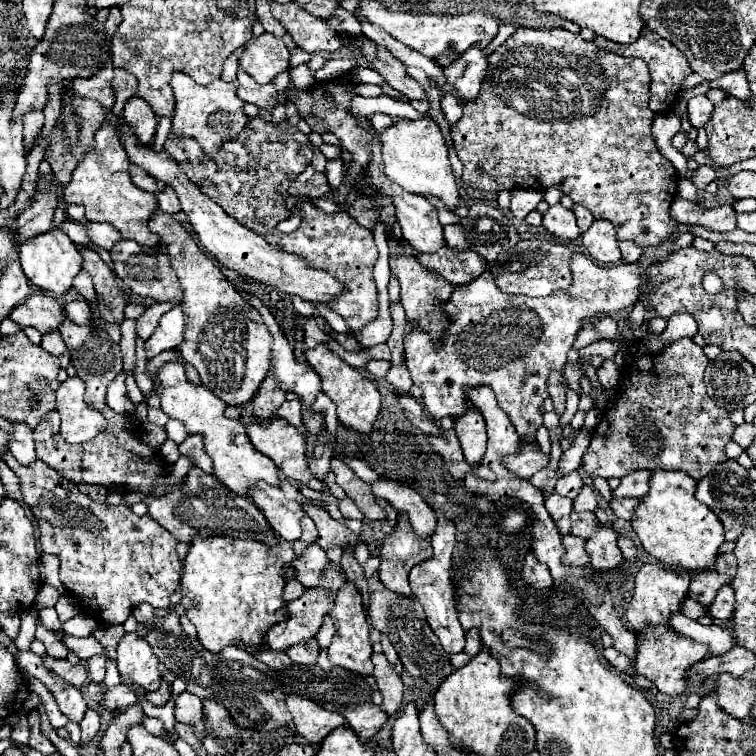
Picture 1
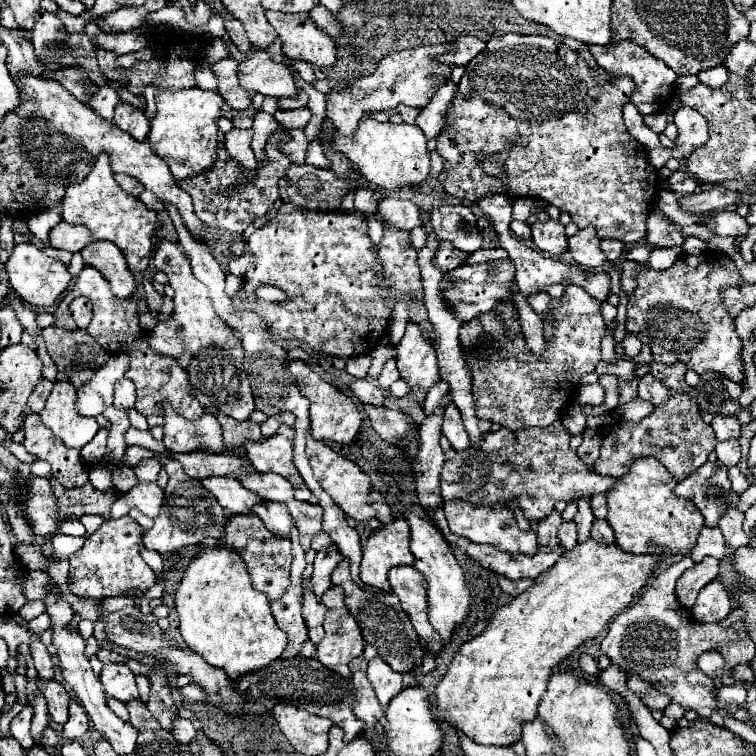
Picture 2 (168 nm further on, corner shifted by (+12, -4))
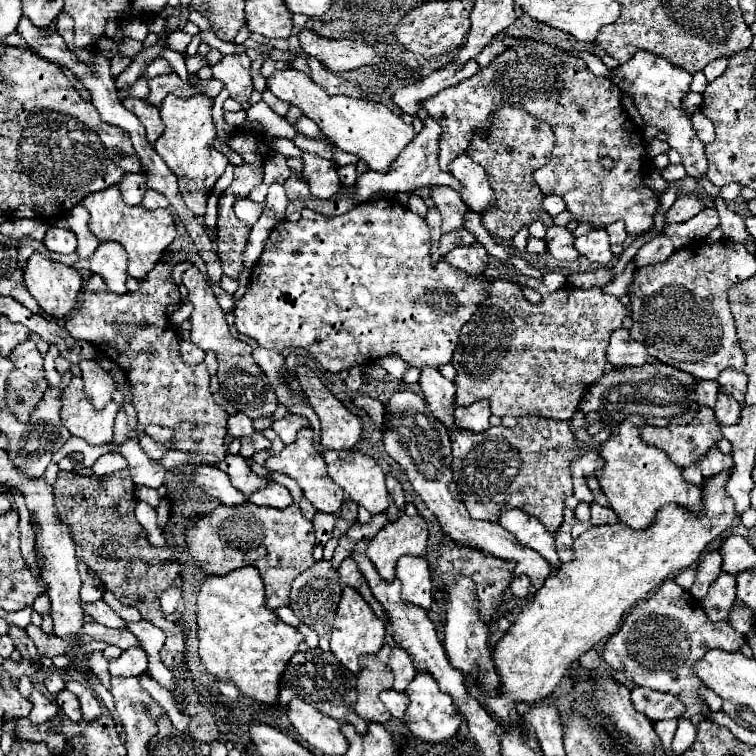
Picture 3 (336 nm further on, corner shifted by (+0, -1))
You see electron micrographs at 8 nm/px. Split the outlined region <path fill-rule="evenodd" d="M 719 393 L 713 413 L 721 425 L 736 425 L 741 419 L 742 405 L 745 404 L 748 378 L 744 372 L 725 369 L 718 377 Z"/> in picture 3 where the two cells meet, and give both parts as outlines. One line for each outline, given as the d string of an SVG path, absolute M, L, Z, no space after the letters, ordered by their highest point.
M725 369L718 377L719 392L725 393L725 396L733 397L737 403L745 404L745 394L747 391L748 378L744 372Z
M718 393L713 413L721 425L736 425L741 419L742 405L733 400L733 397L725 396L725 393Z

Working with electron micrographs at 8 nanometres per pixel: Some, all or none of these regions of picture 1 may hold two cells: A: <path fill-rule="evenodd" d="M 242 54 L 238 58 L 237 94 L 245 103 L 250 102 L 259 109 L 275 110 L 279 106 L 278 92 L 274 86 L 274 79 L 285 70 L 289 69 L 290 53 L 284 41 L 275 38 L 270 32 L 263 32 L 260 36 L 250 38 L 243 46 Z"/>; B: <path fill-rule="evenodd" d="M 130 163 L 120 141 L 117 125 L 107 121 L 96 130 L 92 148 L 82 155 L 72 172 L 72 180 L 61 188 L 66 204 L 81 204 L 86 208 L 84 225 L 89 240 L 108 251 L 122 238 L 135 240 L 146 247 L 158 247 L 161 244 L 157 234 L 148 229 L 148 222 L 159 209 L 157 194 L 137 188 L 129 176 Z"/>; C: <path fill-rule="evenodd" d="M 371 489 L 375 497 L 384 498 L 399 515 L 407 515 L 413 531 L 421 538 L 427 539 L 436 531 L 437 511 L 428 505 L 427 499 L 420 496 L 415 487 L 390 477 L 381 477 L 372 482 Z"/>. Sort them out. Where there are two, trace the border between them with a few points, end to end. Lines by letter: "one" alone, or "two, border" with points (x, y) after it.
A: two, border (238, 69), (243, 69), (257, 83), (262, 84), (273, 81)
B: two, border (85, 222), (109, 223), (123, 237)
C: one

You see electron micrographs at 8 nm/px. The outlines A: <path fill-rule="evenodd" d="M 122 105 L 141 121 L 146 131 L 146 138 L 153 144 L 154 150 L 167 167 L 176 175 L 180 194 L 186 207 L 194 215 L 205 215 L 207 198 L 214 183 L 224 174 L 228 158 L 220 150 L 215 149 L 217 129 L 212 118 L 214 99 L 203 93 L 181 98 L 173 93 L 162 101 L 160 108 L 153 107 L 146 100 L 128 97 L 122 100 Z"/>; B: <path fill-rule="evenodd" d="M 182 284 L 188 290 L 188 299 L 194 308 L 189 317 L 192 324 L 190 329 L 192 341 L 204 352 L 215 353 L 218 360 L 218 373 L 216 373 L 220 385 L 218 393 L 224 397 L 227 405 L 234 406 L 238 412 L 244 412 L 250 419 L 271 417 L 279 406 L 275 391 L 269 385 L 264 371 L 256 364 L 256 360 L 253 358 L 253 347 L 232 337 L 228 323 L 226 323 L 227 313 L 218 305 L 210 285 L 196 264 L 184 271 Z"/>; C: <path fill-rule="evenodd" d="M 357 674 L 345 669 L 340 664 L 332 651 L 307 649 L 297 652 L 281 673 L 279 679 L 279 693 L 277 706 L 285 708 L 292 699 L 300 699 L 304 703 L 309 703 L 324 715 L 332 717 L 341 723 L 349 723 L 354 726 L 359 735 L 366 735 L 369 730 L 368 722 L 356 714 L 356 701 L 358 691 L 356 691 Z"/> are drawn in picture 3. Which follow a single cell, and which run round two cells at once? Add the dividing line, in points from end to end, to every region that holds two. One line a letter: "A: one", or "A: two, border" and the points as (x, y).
A: two, border (159, 108), (159, 117), (164, 127), (157, 139), (152, 143)
B: one
C: one

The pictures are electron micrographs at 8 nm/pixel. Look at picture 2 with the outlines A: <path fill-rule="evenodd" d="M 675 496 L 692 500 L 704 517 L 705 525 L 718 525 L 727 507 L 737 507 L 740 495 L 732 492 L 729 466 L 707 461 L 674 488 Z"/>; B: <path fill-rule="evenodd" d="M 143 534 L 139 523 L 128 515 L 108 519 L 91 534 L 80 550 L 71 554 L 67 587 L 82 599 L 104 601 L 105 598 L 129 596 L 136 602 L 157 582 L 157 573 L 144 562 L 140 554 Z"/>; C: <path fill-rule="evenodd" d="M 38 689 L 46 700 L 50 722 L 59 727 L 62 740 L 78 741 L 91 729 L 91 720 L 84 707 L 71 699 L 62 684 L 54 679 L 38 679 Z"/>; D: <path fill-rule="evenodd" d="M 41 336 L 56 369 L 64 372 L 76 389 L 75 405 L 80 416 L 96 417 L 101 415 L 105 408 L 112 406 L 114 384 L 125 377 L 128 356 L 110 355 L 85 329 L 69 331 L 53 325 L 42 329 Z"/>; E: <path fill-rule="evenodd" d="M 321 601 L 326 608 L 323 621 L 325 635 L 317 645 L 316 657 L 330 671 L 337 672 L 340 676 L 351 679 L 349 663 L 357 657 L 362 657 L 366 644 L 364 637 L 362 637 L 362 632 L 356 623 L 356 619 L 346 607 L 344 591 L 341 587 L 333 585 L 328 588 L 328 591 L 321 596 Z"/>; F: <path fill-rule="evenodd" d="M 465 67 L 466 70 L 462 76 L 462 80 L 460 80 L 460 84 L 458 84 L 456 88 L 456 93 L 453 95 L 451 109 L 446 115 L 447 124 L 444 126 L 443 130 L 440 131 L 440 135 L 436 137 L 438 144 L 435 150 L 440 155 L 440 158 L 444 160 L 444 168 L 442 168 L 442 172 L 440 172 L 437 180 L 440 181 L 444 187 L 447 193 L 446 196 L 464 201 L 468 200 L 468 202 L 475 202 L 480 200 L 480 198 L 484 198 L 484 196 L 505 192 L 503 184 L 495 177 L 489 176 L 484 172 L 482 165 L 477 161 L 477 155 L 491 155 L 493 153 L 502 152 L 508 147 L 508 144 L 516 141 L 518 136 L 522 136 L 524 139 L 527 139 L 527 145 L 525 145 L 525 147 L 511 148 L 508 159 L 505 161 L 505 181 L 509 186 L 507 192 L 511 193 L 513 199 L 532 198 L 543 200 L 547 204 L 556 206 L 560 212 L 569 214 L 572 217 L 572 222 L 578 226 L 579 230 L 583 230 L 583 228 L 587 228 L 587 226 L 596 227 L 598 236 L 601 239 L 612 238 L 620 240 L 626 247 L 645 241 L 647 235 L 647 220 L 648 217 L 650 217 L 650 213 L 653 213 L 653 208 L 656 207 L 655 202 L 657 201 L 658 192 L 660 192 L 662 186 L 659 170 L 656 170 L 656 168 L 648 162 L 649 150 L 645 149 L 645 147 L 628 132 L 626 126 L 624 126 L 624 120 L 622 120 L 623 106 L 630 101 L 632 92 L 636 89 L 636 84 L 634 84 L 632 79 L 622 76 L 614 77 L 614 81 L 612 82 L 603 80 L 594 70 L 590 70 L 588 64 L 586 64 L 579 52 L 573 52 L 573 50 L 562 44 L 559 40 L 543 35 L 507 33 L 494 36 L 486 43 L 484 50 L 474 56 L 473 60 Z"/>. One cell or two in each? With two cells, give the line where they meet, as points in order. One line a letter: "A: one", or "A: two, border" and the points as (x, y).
A: one
B: one
C: two, border (71, 699), (68, 705), (68, 717), (58, 726)
D: two, border (111, 355), (82, 385), (75, 388)
E: one
F: one

